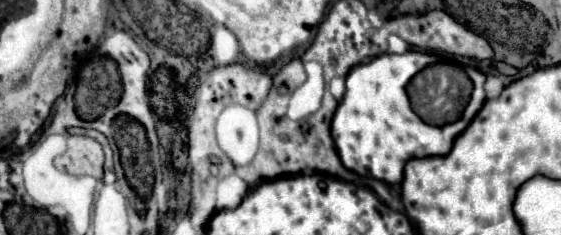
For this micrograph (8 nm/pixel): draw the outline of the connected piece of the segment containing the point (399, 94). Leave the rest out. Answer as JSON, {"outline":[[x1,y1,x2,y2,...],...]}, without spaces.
{"outline":[[409,50,405,54,383,54,383,56,377,56,377,58,371,58,367,62,361,62,357,64,345,78,345,96,343,100,339,102,337,106,337,112,333,116,333,122,331,122,331,134,333,134,333,140,335,140,335,146,337,146,337,154,343,162,345,168,357,172,359,176,371,176,371,178,377,178,381,182,387,182,387,184,399,184,403,180,403,166,407,160,411,158,425,158,425,156,445,156,449,154,449,150,453,148,453,142,455,138,469,126,469,122,473,120,473,116,481,110,483,102,486,100,485,88,483,84,486,81,486,75,483,72,479,72,478,69,468,66,468,76,473,82,473,92,471,94,469,104,467,108,463,110,463,116,461,120,453,122,453,124,447,124,443,128,439,126,429,126,425,124,409,106,409,98,407,98,407,92,405,92,405,86,407,82,419,72,423,70,425,66,429,64,435,64,439,58,435,54,429,54,429,52,419,52,419,50]]}

